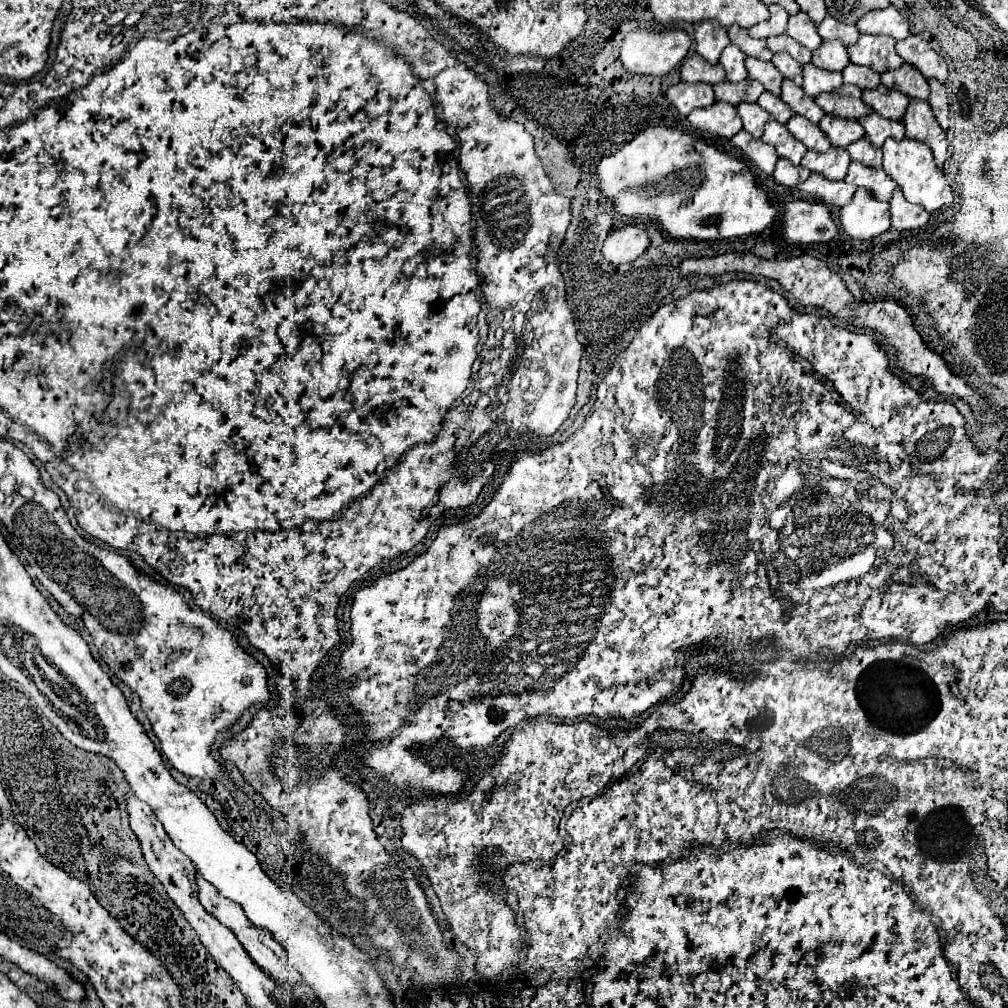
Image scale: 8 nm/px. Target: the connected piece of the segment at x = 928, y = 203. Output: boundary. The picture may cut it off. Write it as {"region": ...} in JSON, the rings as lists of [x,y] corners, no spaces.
{"region":[[[887,138],[881,148],[883,148],[883,168],[885,168],[885,172],[901,186],[901,190],[903,190],[903,194],[909,202],[921,204],[929,214],[933,214],[935,210],[953,202],[951,186],[949,186],[943,170],[935,166],[933,152],[931,152],[931,148],[927,148],[925,142],[911,140],[911,138],[903,138],[903,140]]]}

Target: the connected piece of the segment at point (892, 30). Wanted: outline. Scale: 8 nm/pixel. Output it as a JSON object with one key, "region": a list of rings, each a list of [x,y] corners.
{"region":[[[895,6],[867,12],[859,18],[857,28],[861,34],[887,34],[895,36],[895,40],[903,40],[907,34],[911,34],[909,22],[901,16],[901,12]]]}

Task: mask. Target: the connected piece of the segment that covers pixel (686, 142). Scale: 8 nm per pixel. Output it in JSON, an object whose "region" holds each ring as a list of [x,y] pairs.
{"region":[[[649,126],[639,132],[623,148],[605,156],[597,164],[595,176],[601,194],[613,202],[615,218],[655,218],[671,238],[731,240],[761,234],[773,226],[779,214],[741,160],[717,150],[695,134],[669,126]]]}

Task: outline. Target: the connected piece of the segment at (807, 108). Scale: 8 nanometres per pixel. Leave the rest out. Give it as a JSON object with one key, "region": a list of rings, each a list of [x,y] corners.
{"region":[[[783,80],[781,84],[781,100],[787,102],[795,114],[803,114],[805,118],[809,118],[813,124],[817,124],[817,120],[823,118],[823,108],[815,104],[813,98],[809,98],[799,86],[795,86],[791,80]]]}

